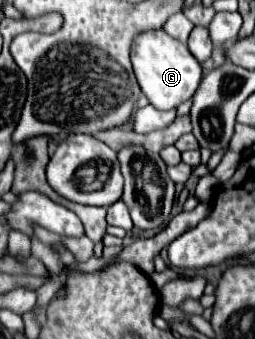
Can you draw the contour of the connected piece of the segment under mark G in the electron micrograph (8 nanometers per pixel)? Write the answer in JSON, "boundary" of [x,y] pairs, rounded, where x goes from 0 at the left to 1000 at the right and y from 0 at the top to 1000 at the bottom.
{"boundary":[[[639,86],[545,103],[514,145],[514,186],[553,268],[569,274],[584,304],[624,327],[694,322],[710,304],[749,292],[796,227],[796,204],[733,145],[733,133],[663,109]]]}

